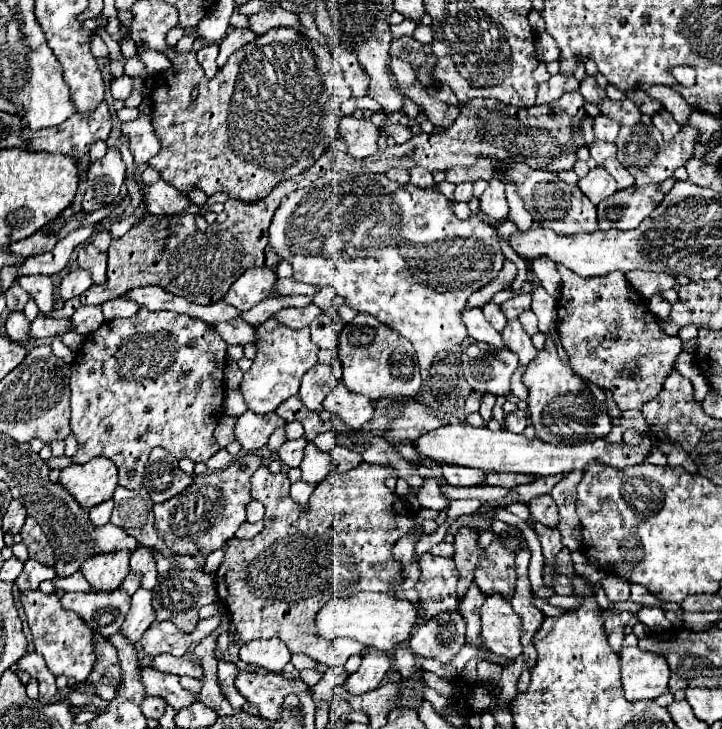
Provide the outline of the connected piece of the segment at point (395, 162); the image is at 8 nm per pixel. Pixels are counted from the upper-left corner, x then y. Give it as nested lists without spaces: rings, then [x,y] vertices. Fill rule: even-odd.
[[[567,92],[559,98],[561,102],[553,102],[553,106],[539,108],[515,108],[505,106],[497,100],[473,100],[469,106],[461,108],[461,118],[457,116],[455,124],[441,134],[419,134],[407,140],[405,144],[395,144],[391,148],[379,150],[365,160],[347,158],[341,160],[341,168],[345,170],[371,170],[371,172],[387,172],[391,168],[411,168],[423,166],[427,170],[445,170],[451,166],[471,166],[477,158],[493,158],[499,162],[527,162],[531,168],[541,168],[547,172],[563,172],[571,170],[577,162],[575,158],[575,142],[573,142],[573,126],[581,124],[585,118],[583,96],[579,92]]]

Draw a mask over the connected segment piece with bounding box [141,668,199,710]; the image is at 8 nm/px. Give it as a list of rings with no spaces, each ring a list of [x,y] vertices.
[[[143,668],[141,680],[143,680],[145,688],[147,688],[147,696],[161,696],[175,710],[181,710],[181,708],[185,708],[185,706],[189,706],[189,704],[199,700],[195,694],[187,692],[179,684],[179,676],[163,674],[163,672],[153,670],[153,668]]]

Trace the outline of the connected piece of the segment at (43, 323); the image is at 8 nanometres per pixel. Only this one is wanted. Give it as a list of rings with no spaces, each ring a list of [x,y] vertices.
[[[37,316],[33,322],[31,322],[31,328],[29,328],[29,336],[31,338],[49,338],[49,336],[61,336],[65,332],[71,332],[71,320],[63,318],[63,320],[57,320],[57,318],[47,318],[47,316]]]

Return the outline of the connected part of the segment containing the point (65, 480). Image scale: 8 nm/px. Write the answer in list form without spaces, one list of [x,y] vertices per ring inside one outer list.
[[[95,456],[85,464],[71,464],[61,470],[59,484],[89,510],[113,496],[117,488],[117,466],[105,456]]]

